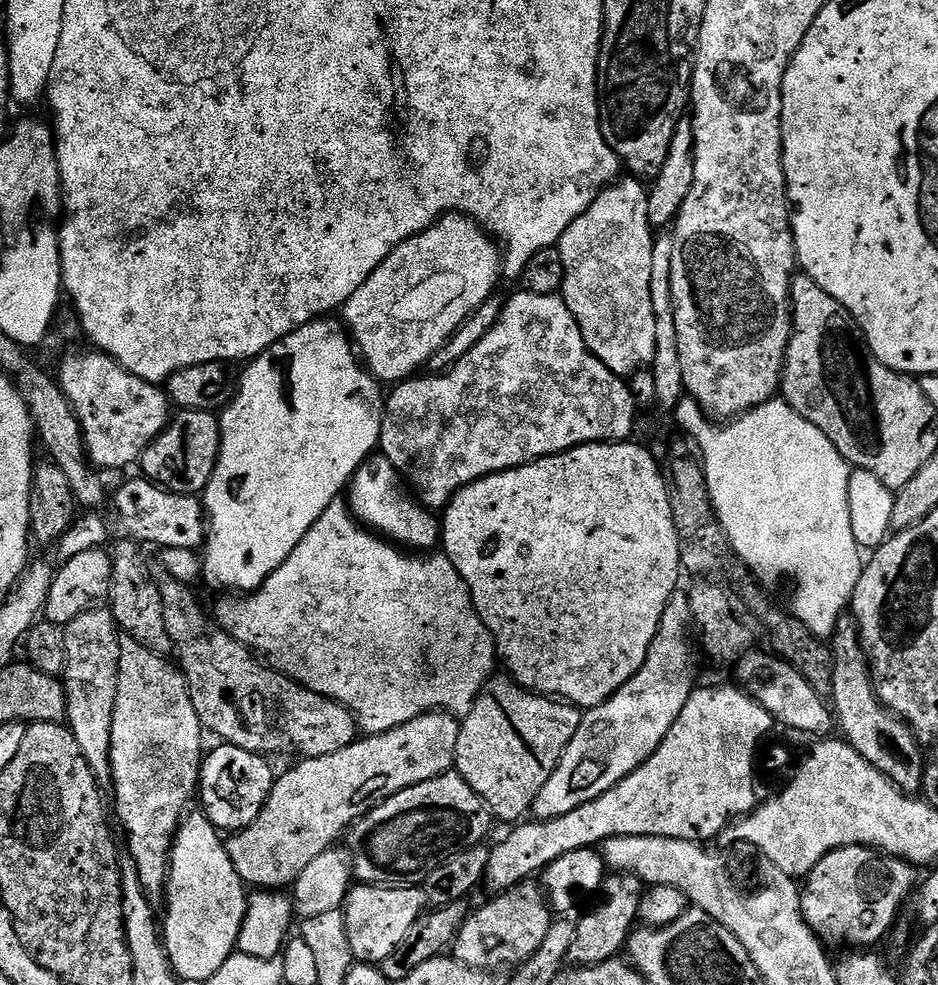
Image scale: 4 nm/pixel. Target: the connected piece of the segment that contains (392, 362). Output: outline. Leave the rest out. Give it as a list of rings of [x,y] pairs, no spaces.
[[[445,214],[440,219],[434,221],[426,230],[422,230],[418,234],[414,234],[410,238],[406,238],[406,242],[399,244],[390,255],[383,260],[378,266],[378,270],[374,270],[374,274],[370,274],[370,278],[366,278],[366,282],[362,282],[362,286],[358,286],[358,290],[354,290],[354,294],[350,294],[350,298],[344,303],[342,309],[342,320],[346,325],[346,331],[355,347],[358,349],[359,355],[362,357],[363,363],[369,372],[380,381],[384,386],[395,386],[402,380],[407,380],[419,373],[420,368],[429,363],[436,352],[447,344],[448,340],[456,333],[464,324],[469,316],[481,308],[489,298],[497,291],[496,283],[502,280],[502,248],[499,243],[481,225],[477,224],[470,216],[463,214]]]

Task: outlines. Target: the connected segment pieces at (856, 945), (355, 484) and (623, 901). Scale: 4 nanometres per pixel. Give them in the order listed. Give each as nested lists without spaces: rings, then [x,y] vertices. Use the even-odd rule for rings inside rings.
[[[851,844],[845,848],[839,848],[834,850],[830,854],[826,854],[822,858],[822,862],[818,862],[818,866],[814,866],[814,870],[808,873],[806,879],[802,884],[802,891],[800,893],[800,905],[802,906],[802,912],[804,914],[804,921],[812,927],[813,932],[820,937],[821,941],[825,945],[831,946],[831,944],[844,944],[849,940],[852,943],[851,947],[856,950],[864,950],[869,946],[876,946],[880,939],[887,934],[892,928],[892,923],[896,920],[896,915],[900,912],[900,907],[908,900],[908,895],[913,895],[914,889],[918,884],[918,876],[916,880],[917,869],[913,865],[909,864],[907,860],[898,858],[897,856],[889,856],[886,852],[881,852],[874,848],[868,848],[865,844]]]
[[[373,454],[362,462],[346,492],[352,515],[365,528],[381,535],[385,540],[408,550],[432,550],[441,543],[442,524],[431,511],[420,503],[410,491],[400,471],[382,454]]]
[[[618,872],[605,875],[600,890],[591,901],[592,909],[576,920],[574,942],[570,942],[568,960],[576,966],[601,964],[602,961],[619,957],[625,951],[628,937],[640,920],[640,903],[646,885],[633,872]]]

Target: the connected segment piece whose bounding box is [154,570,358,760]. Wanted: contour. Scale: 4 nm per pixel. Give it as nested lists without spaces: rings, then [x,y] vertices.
[[[163,570],[157,571],[154,579],[162,598],[166,634],[170,634],[175,659],[188,683],[190,702],[194,702],[194,710],[198,710],[201,728],[211,735],[213,732],[217,736],[215,738],[217,741],[261,754],[297,752],[297,757],[313,760],[322,758],[326,754],[334,754],[350,746],[353,740],[357,739],[358,721],[347,706],[339,700],[331,700],[328,696],[314,694],[314,690],[303,688],[290,677],[280,675],[263,659],[257,658],[252,649],[238,642],[216,623],[209,609],[207,612],[200,605],[199,598],[191,592],[193,589],[189,585],[178,582]]]

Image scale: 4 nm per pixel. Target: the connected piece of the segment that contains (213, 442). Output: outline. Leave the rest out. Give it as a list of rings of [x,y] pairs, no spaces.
[[[180,410],[173,415],[162,430],[160,437],[154,441],[143,454],[140,455],[138,468],[143,475],[169,492],[181,492],[187,496],[203,493],[205,486],[214,474],[214,466],[218,462],[220,453],[220,417],[217,413],[206,410]]]

